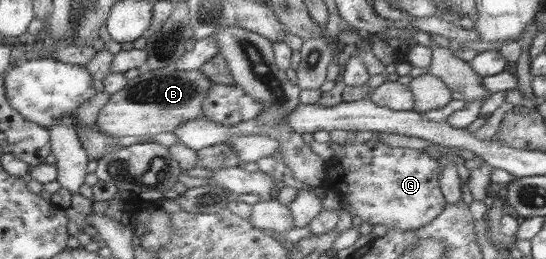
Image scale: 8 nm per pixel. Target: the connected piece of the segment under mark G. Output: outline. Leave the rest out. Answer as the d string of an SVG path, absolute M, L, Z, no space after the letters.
M352 130L353 136L347 144L341 146L342 154L332 156L325 161L325 170L328 170L322 186L332 190L340 199L340 202L347 202L350 208L349 215L358 216L370 224L383 224L386 228L394 227L400 230L414 230L442 212L447 203L438 184L438 175L441 171L441 164L432 159L422 150L402 148L398 146L384 146L377 138L377 132L371 130Z

